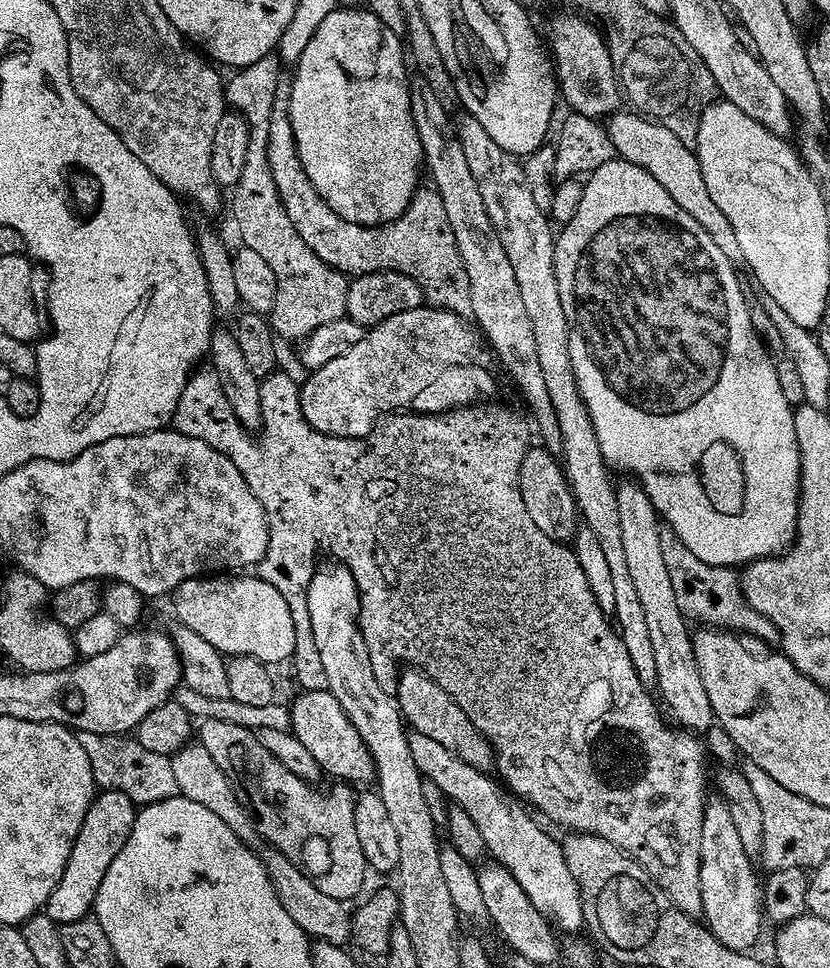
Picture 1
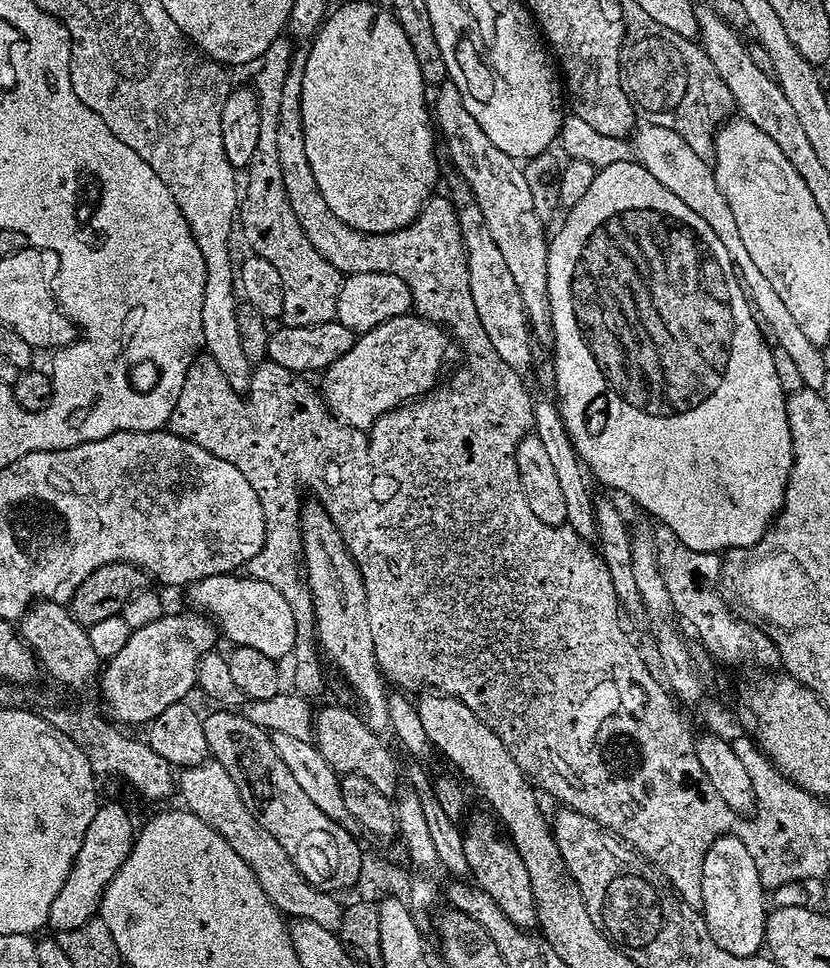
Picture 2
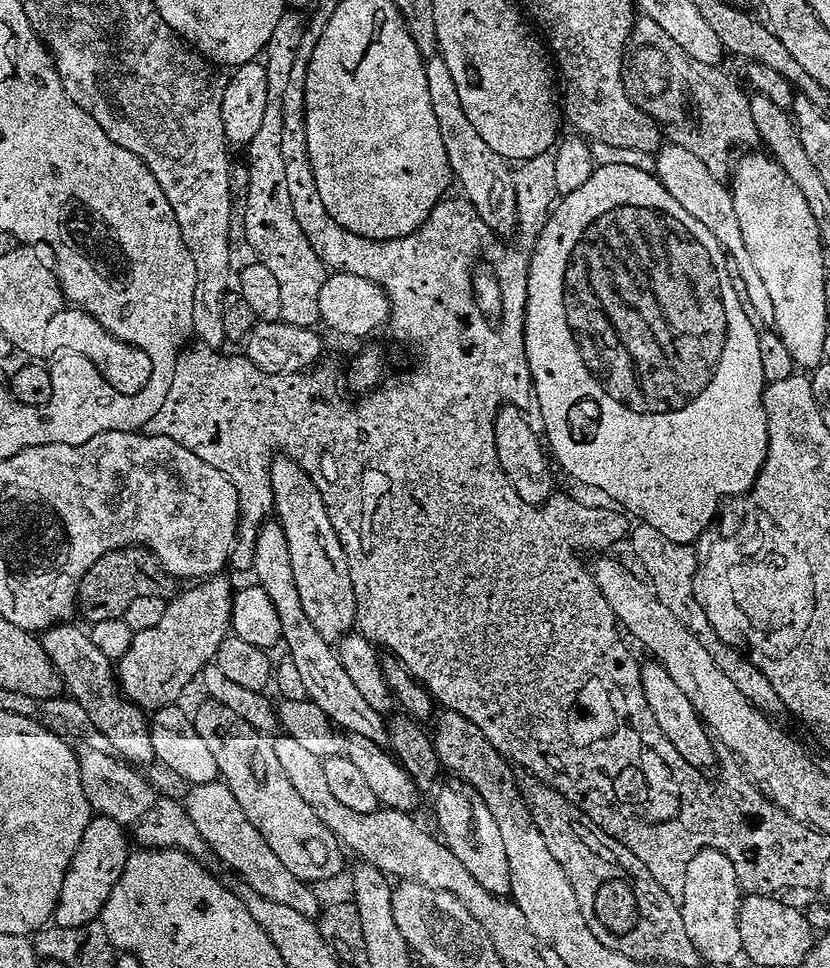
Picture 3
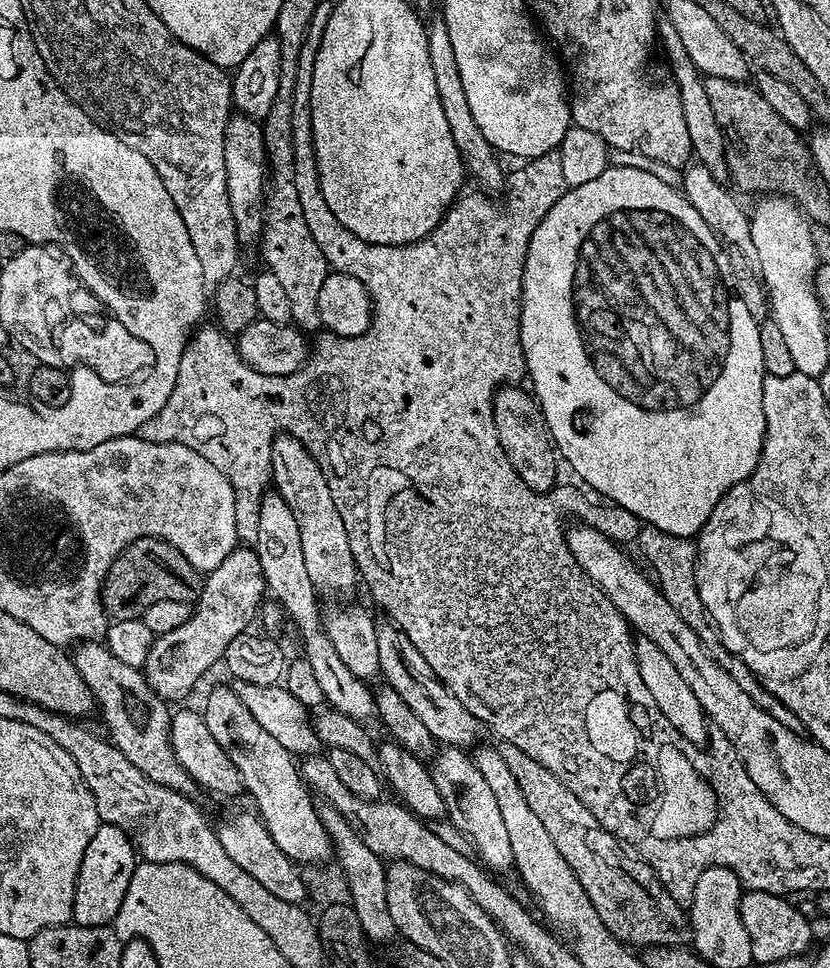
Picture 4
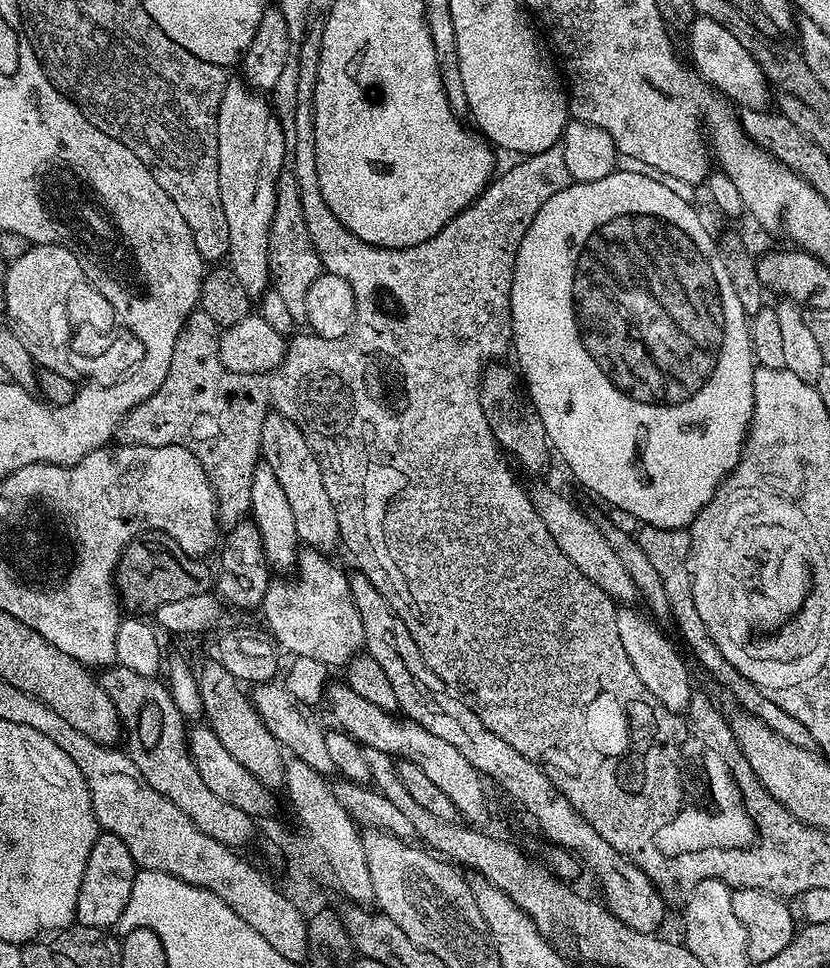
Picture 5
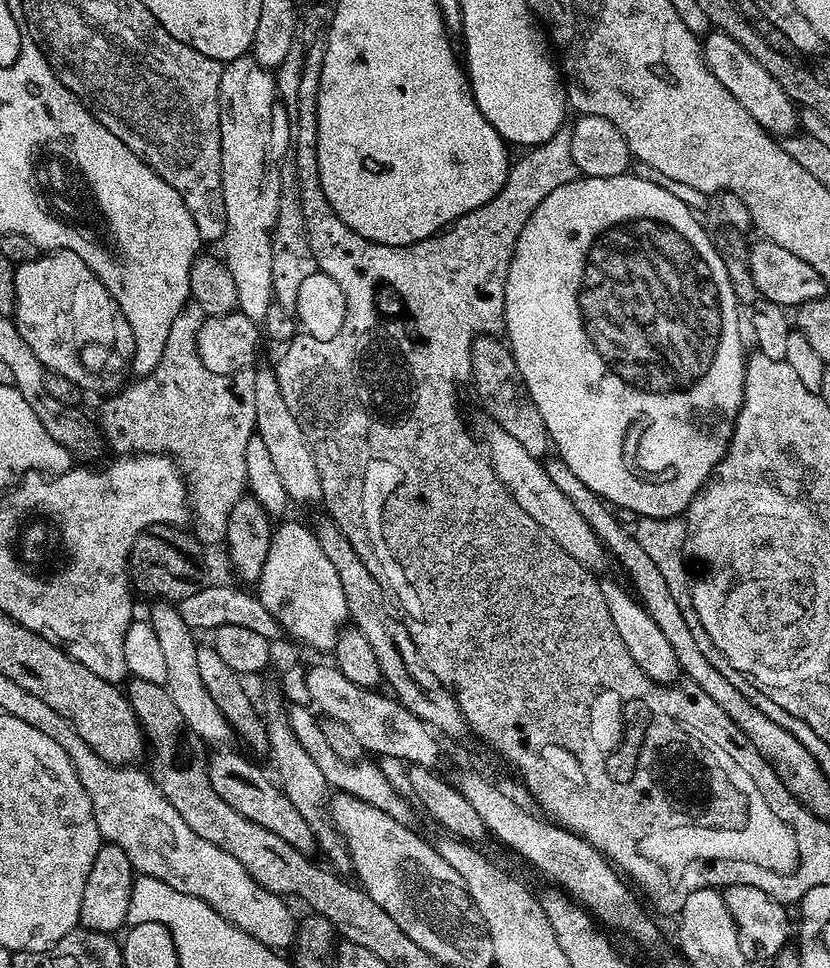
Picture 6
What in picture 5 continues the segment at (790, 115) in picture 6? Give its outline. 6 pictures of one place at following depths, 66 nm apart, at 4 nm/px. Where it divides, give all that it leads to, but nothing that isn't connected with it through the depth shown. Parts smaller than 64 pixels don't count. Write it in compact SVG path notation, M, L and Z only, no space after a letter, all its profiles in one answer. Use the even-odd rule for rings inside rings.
M696 16L693 21L688 28L688 48L692 51L691 67L698 73L699 79L707 82L735 105L741 104L741 109L767 109L770 104L770 85L758 62L754 62L750 53L735 40L734 34L730 34L730 30L725 30L723 26L718 26L718 22L710 22L710 18L705 16Z

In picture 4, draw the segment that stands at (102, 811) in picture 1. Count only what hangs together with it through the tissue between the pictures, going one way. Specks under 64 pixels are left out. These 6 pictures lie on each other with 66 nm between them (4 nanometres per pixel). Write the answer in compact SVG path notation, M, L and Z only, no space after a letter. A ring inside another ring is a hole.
M101 822L98 830L94 830L94 838L90 838L90 846L86 846L86 854L82 854L82 866L78 870L78 878L74 886L72 920L87 928L111 925L122 906L122 898L126 898L126 886L130 886L130 878L134 874L137 863L138 853L132 847L132 840L128 837L128 833L123 832L118 826Z

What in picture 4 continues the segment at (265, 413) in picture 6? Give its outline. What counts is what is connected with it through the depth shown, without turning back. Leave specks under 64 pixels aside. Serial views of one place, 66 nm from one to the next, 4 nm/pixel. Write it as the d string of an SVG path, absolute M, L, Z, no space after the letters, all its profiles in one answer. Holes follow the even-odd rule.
M281 434L272 443L272 479L275 491L293 511L298 522L302 553L306 560L307 573L317 593L348 592L358 584L356 559L350 550L350 538L342 522L342 514L334 506L332 486L325 469L298 438Z

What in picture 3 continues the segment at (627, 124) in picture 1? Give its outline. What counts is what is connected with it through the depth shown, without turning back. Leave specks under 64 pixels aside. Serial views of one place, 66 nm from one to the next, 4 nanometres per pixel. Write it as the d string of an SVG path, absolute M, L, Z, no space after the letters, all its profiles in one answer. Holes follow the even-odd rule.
M665 143L655 153L656 170L655 176L660 179L662 186L678 198L684 210L694 214L714 238L728 253L730 260L740 260L740 256L750 256L750 250L746 250L746 238L742 236L742 226L738 224L738 214L732 201L732 189L727 183L724 184L711 171L709 164L702 162L702 158L691 147L683 148L680 144Z

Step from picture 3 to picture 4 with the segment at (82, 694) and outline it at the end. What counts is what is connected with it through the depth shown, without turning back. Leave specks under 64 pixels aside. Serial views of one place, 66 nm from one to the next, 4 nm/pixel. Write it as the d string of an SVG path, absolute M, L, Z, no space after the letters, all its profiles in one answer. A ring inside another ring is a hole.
M80 642L75 645L75 651L71 653L72 661L76 664L78 674L90 686L95 707L98 709L98 716L104 719L104 724L108 727L107 735L150 782L158 786L166 786L183 796L195 797L198 792L198 785L190 774L178 762L178 758L172 749L172 739L170 738L170 726L172 718L169 705L155 692L141 669L134 666L126 666L103 643L100 642Z

